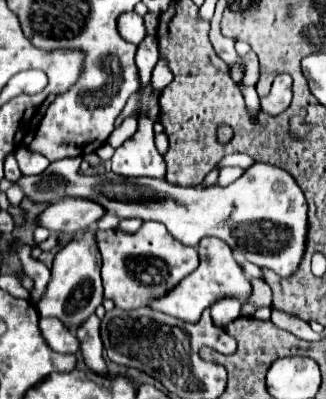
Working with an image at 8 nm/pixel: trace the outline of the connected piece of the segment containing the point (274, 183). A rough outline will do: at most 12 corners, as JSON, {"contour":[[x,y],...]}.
{"contour":[[52,162],[32,202],[88,198],[118,218],[204,236],[280,276],[304,254],[294,178],[252,164],[230,186],[82,174]]}

